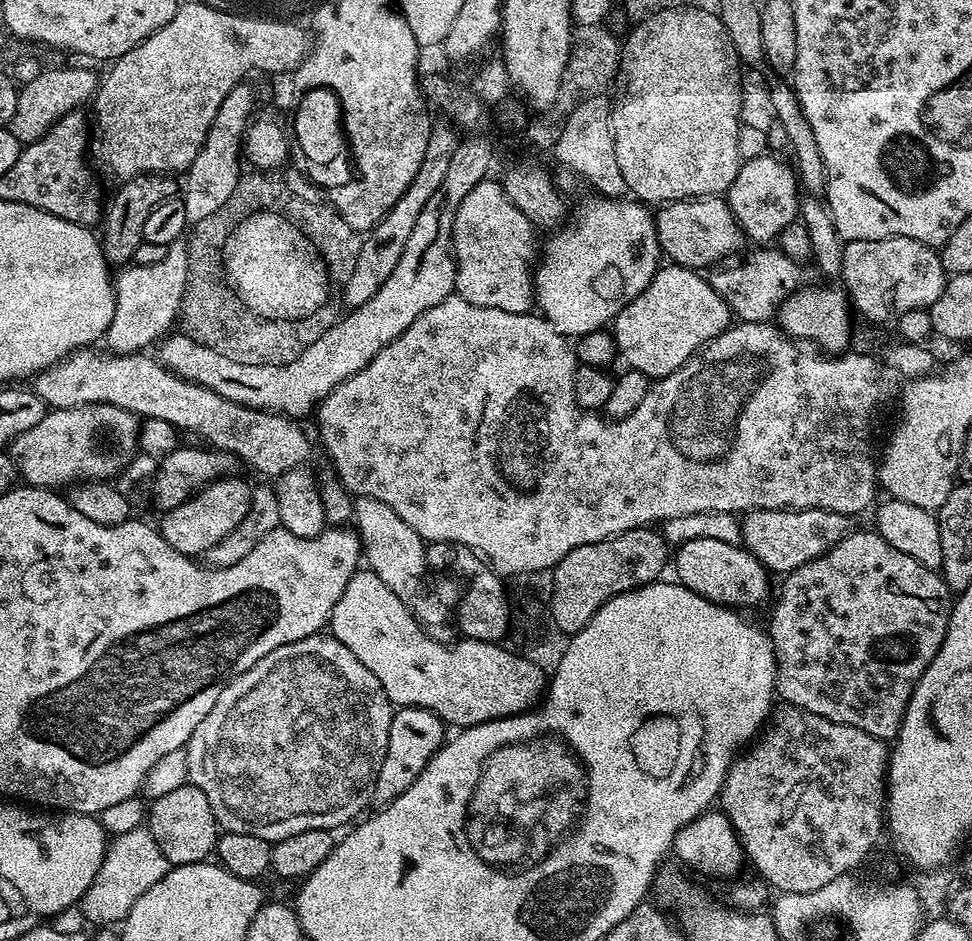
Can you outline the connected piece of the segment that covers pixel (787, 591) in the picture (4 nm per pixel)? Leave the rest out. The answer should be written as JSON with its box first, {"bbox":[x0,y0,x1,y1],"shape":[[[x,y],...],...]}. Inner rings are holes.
{"bbox":[766,530,950,742],"shape":[[[853,530],[843,536],[830,550],[826,550],[826,554],[798,566],[798,570],[787,573],[783,580],[784,585],[781,586],[780,597],[776,600],[776,609],[772,612],[772,625],[767,625],[766,628],[772,641],[772,653],[776,655],[776,696],[784,699],[781,701],[785,705],[801,708],[810,714],[818,714],[835,724],[866,730],[866,734],[874,734],[874,738],[885,742],[895,741],[897,734],[900,733],[900,723],[912,697],[914,686],[920,681],[926,666],[930,666],[934,654],[938,654],[946,638],[950,593],[944,585],[943,576],[939,571],[922,566],[922,562],[910,558],[910,554],[902,554],[902,550],[894,550],[894,546],[890,546],[890,542],[886,542],[886,538],[882,538],[879,532]]]}

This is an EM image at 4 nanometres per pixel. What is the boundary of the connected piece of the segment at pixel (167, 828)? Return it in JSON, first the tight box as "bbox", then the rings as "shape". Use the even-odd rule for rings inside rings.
{"bbox":[146,782,218,866],"shape":[[[191,782],[178,786],[171,794],[162,794],[162,798],[151,801],[146,827],[158,842],[162,854],[172,866],[178,864],[199,864],[207,861],[216,851],[218,825],[210,798],[198,790]]]}

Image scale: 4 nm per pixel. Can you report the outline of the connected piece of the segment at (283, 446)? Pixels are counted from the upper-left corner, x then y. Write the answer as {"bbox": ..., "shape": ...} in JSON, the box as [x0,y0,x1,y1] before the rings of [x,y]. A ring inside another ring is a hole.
{"bbox":[34,348,312,478],"shape":[[[81,348],[36,373],[34,391],[49,409],[73,408],[83,404],[122,406],[141,418],[170,422],[178,430],[198,434],[201,441],[207,442],[213,449],[234,454],[243,463],[245,460],[264,478],[279,478],[284,472],[303,468],[309,463],[312,444],[293,417],[234,402],[205,384],[176,375],[152,354],[92,351],[96,350]]]}

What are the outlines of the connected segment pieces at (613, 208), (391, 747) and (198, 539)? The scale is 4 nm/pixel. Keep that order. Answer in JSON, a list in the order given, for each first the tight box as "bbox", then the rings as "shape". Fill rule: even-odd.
[{"bbox":[534,196,662,338],"shape":[[[590,196],[571,213],[572,228],[561,226],[545,244],[543,241],[534,268],[535,307],[569,338],[611,325],[617,314],[650,286],[662,264],[656,222],[643,203],[632,198]]]},{"bbox":[372,707,446,809],"shape":[[[397,707],[392,713],[390,722],[390,738],[386,738],[386,758],[382,758],[382,770],[378,770],[378,782],[374,782],[372,804],[382,809],[394,798],[406,794],[410,786],[422,774],[422,770],[430,762],[430,758],[440,750],[445,743],[446,725],[440,717],[425,708]]]},{"bbox":[158,475,253,558],"shape":[[[239,475],[225,476],[223,480],[216,480],[213,484],[207,484],[199,492],[193,492],[192,497],[183,500],[178,506],[174,506],[169,512],[163,513],[159,518],[158,527],[162,538],[174,550],[178,550],[183,556],[193,558],[203,557],[210,546],[218,546],[226,534],[246,518],[246,514],[252,505],[253,485],[239,480]]]}]

